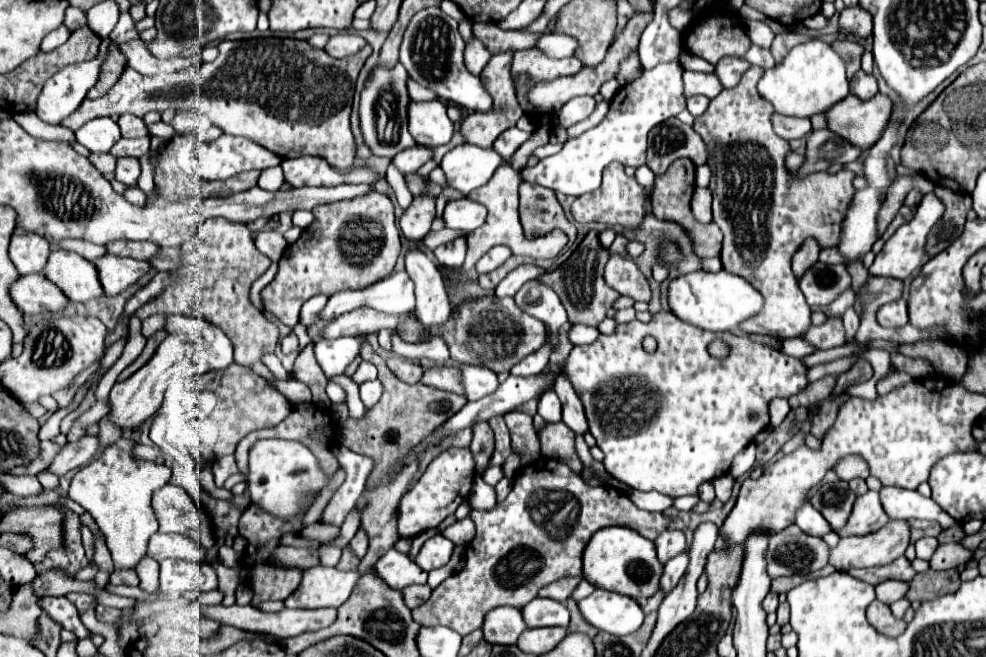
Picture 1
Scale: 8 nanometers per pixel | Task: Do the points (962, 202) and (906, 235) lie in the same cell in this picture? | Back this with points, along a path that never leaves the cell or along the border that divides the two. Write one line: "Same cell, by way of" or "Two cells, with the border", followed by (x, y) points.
Two cells, with the border (930, 257), (925, 251), (926, 240), (932, 226), (942, 218), (945, 212), (944, 203), (933, 193)

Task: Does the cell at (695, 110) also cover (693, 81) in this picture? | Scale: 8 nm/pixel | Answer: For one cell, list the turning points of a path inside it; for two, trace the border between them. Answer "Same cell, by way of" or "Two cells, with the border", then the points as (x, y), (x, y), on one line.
Two cells, with the border (687, 97), (695, 95), (704, 95), (710, 99)

